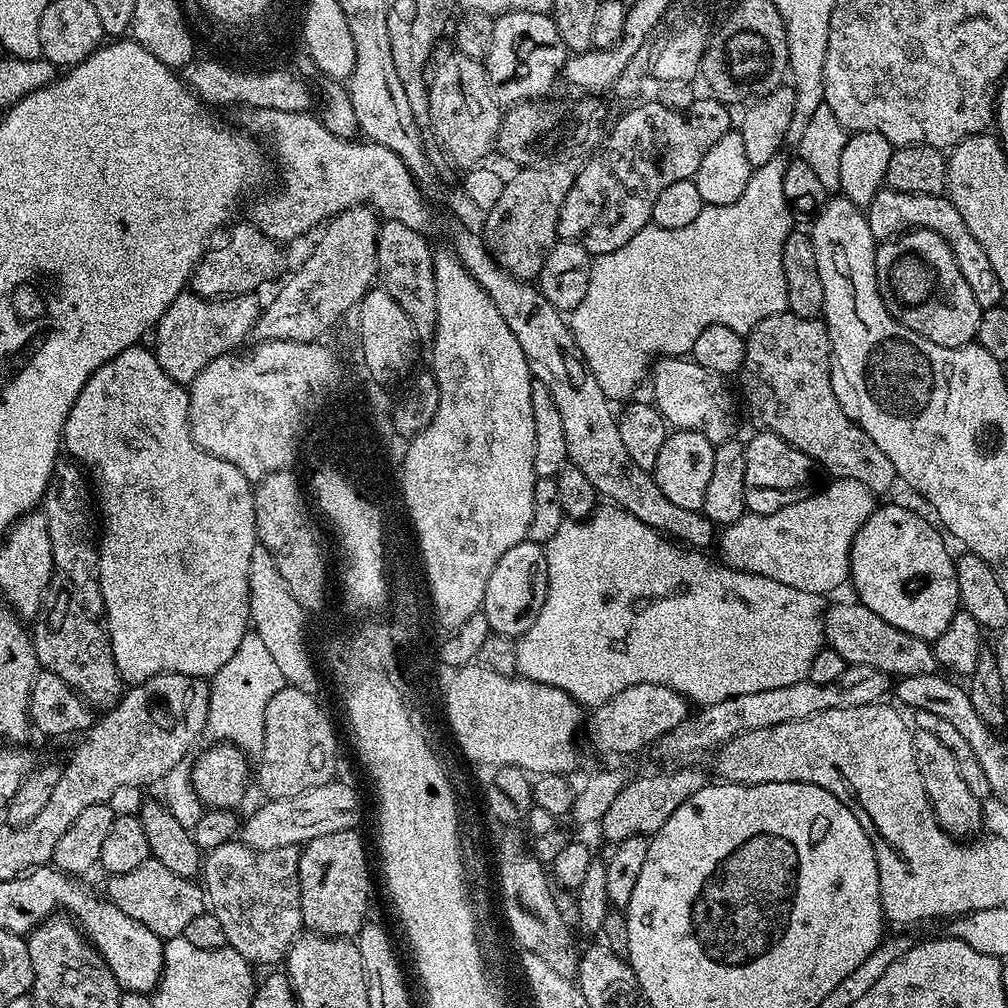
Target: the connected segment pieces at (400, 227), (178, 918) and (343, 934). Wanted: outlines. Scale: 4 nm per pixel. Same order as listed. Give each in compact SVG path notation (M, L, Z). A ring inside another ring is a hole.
M384 220L380 228L380 238L376 242L376 259L382 269L382 288L392 296L394 302L409 316L417 337L421 341L431 341L436 331L436 278L432 265L433 249L428 249L428 240L423 231L410 230L397 220Z
M151 858L135 870L126 870L126 874L121 876L109 875L107 879L107 899L118 910L122 910L122 914L134 918L134 922L142 922L146 930L152 930L165 942L173 940L175 936L182 936L187 924L206 911L206 893L195 879L176 876L166 870L162 862Z
M359 831L322 834L303 845L298 866L300 879L300 901L304 927L309 933L337 938L352 938L363 930L368 916L368 891L372 884L368 881L368 852Z

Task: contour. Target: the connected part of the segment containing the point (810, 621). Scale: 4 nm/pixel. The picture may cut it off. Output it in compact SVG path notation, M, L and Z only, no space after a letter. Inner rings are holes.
M600 506L591 516L582 520L567 518L558 526L558 534L543 545L546 554L546 570L548 571L548 589L546 602L542 602L542 610L538 618L534 618L534 626L526 630L516 640L518 654L517 673L521 677L533 680L539 684L549 684L570 694L581 706L595 710L602 704L607 704L610 698L622 694L630 686L639 684L661 684L683 694L685 700L696 706L707 706L714 702L722 702L726 698L734 698L738 694L754 694L758 690L778 690L782 686L790 686L799 680L807 680L810 662L814 662L814 654L825 643L824 617L822 615L821 597L809 592L799 592L790 586L782 586L774 582L774 578L759 576L753 572L740 572L736 568L721 566L710 561L696 550L688 550L677 546L671 539L662 538L646 522L634 518L625 508L615 506Z

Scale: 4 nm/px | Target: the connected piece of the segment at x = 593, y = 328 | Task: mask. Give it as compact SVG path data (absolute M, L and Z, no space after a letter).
M783 155L775 156L770 158L770 162L766 162L766 166L755 169L742 198L738 198L738 202L730 202L726 206L707 205L702 210L702 214L698 214L698 218L694 218L694 222L690 222L690 226L682 226L682 230L666 230L655 226L643 228L638 230L638 234L634 234L634 238L630 238L630 242L626 242L626 246L618 246L618 250L607 252L593 259L590 270L590 286L586 286L586 298L582 298L582 302L570 314L570 327L576 339L576 345L580 347L580 355L583 356L588 369L594 374L594 382L598 382L598 386L602 386L602 394L606 394L609 400L613 402L627 401L631 397L628 395L643 382L644 375L646 377L649 375L657 358L687 357L691 353L698 334L702 334L702 330L715 324L721 324L730 326L730 330L735 332L747 334L752 331L754 326L758 326L758 322L776 316L787 309L788 291L786 290L786 274L782 270L782 246L789 234L794 231L794 224L792 224L794 213L788 207L784 189L784 176L788 173L789 166L789 161L784 159Z

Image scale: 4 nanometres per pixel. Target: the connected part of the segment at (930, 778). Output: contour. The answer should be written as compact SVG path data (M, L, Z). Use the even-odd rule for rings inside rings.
M913 731L912 749L914 762L918 762L918 772L921 774L924 790L928 801L932 803L932 812L936 815L941 828L953 838L964 838L967 832L972 832L980 824L980 808L982 801L974 798L966 786L962 774L958 774L958 758L950 754L950 749L942 746L942 742L934 732Z

